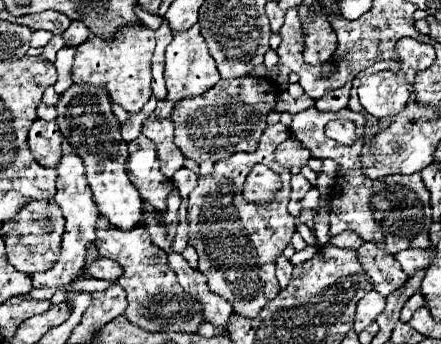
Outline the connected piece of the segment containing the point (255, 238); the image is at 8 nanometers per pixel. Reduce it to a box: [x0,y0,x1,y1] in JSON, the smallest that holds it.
[188,123,296,317]

